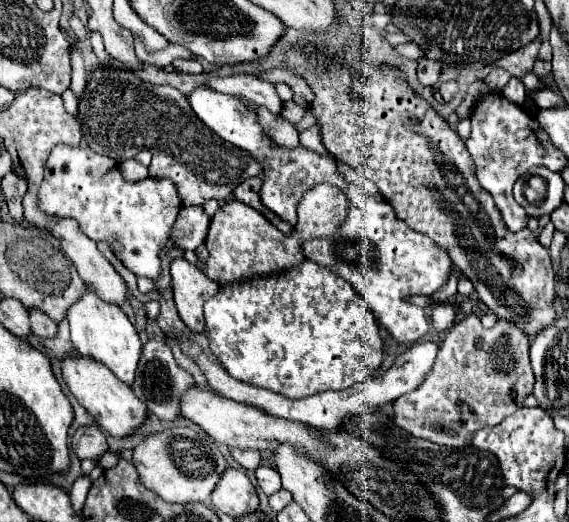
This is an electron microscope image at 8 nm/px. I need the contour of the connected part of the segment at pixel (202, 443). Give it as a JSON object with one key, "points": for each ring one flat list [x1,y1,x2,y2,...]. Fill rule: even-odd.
{"points":[[168,428,160,434,144,438,142,444,134,448,134,466,140,472,142,484,148,490,156,492,160,498,164,498,166,502,206,502,212,490,216,488,220,476,228,468,226,458,218,448,218,444,206,432,194,430,194,428]]}

